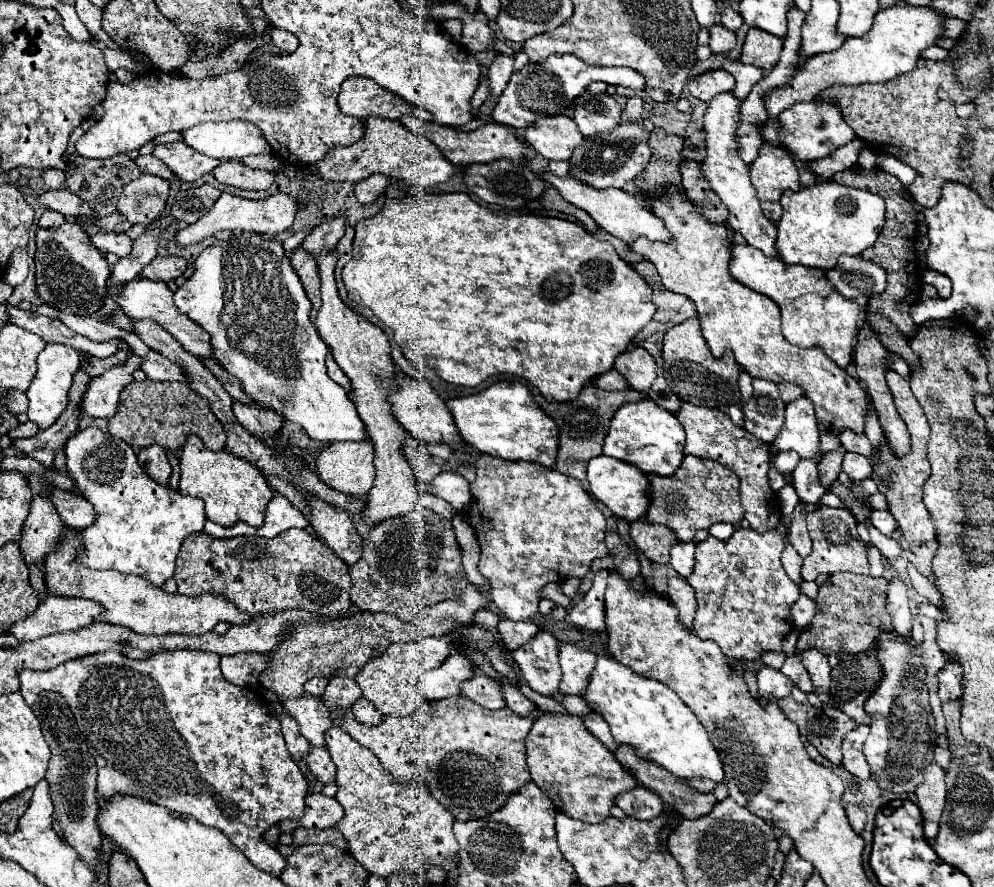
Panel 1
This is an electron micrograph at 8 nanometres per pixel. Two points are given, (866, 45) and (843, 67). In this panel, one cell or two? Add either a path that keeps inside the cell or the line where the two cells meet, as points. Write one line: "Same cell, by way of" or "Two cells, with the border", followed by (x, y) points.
Same cell, by way of (854, 58)

